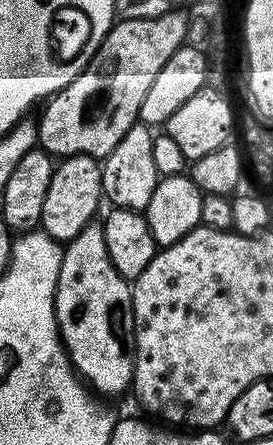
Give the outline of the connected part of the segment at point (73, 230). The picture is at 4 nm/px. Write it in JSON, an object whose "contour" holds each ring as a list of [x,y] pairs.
{"contour":[[[73,155],[62,158],[56,164],[55,174],[49,183],[49,191],[45,191],[45,207],[43,208],[42,232],[50,235],[55,241],[66,243],[73,240],[90,221],[96,220],[99,201],[103,197],[103,171],[100,162],[89,155]]]}

